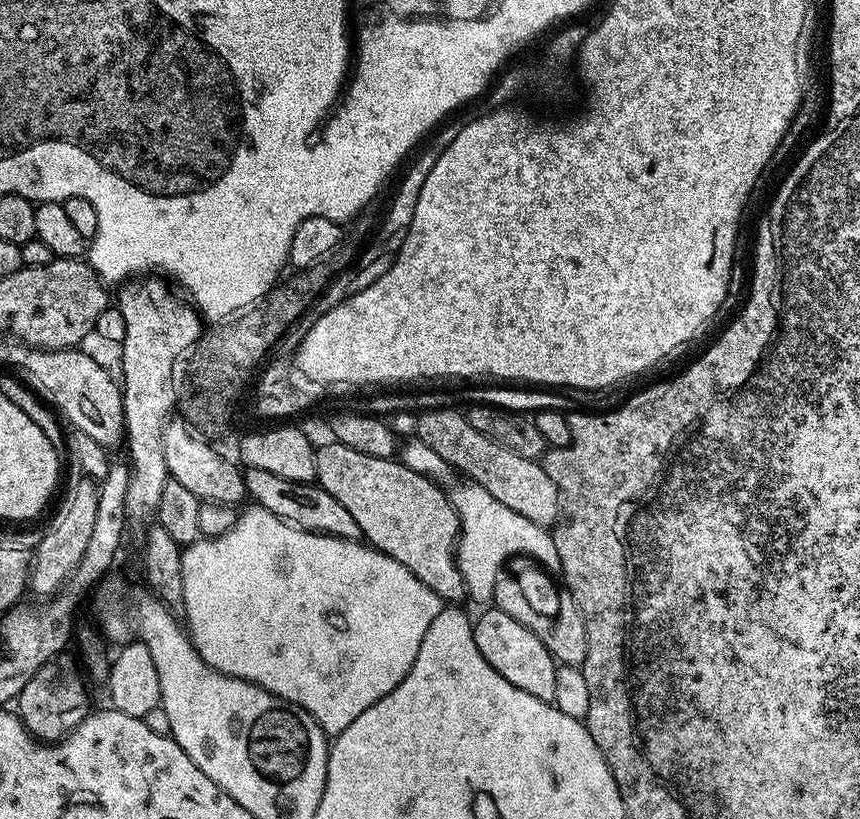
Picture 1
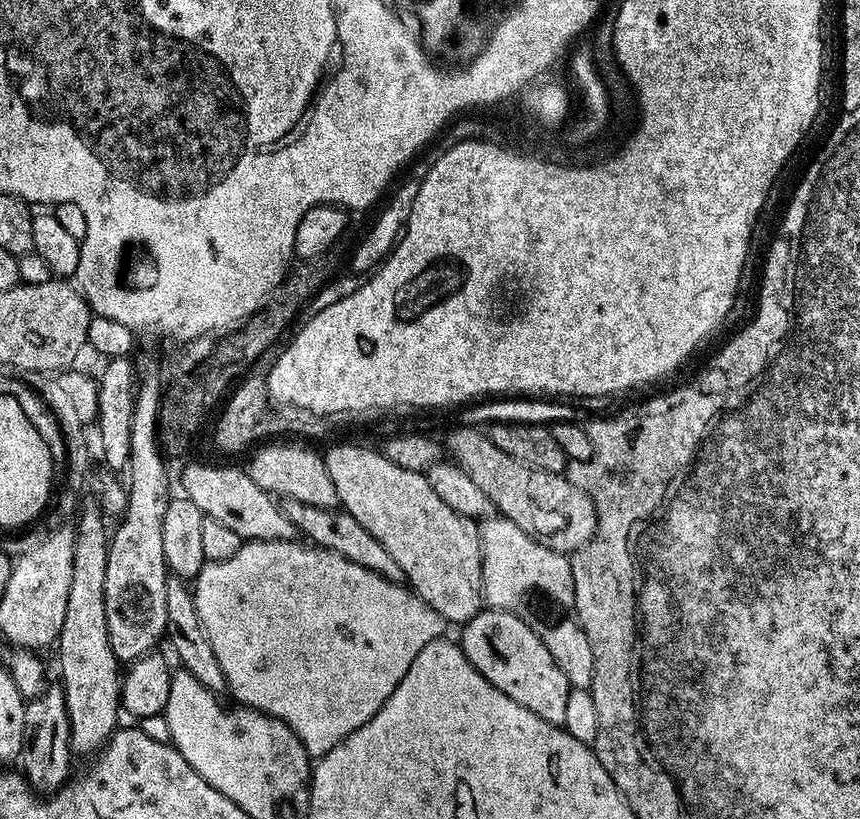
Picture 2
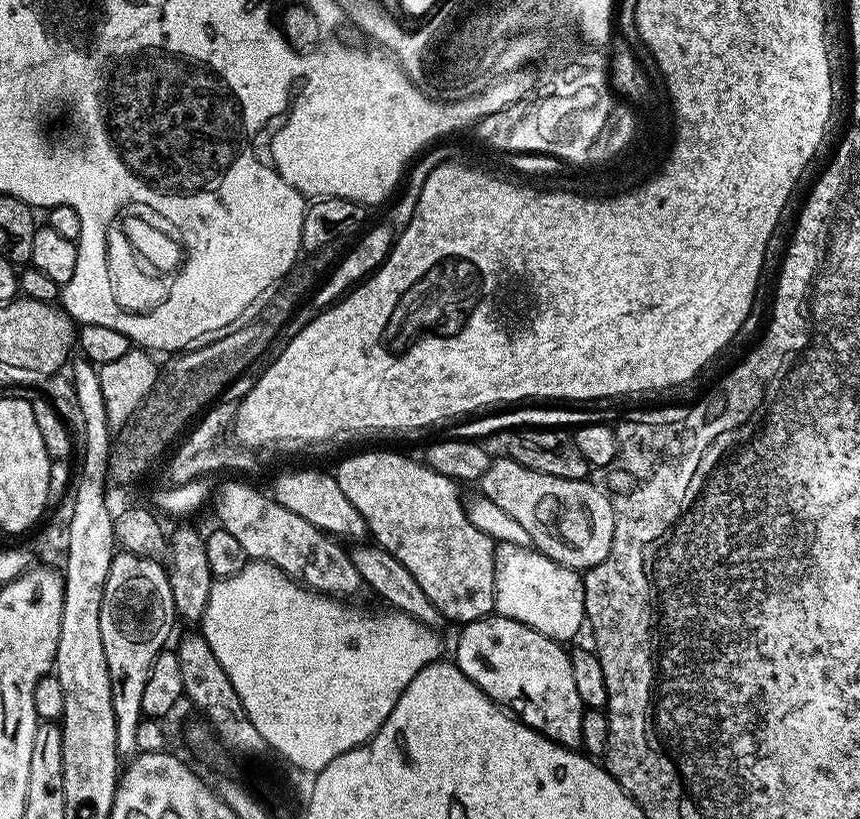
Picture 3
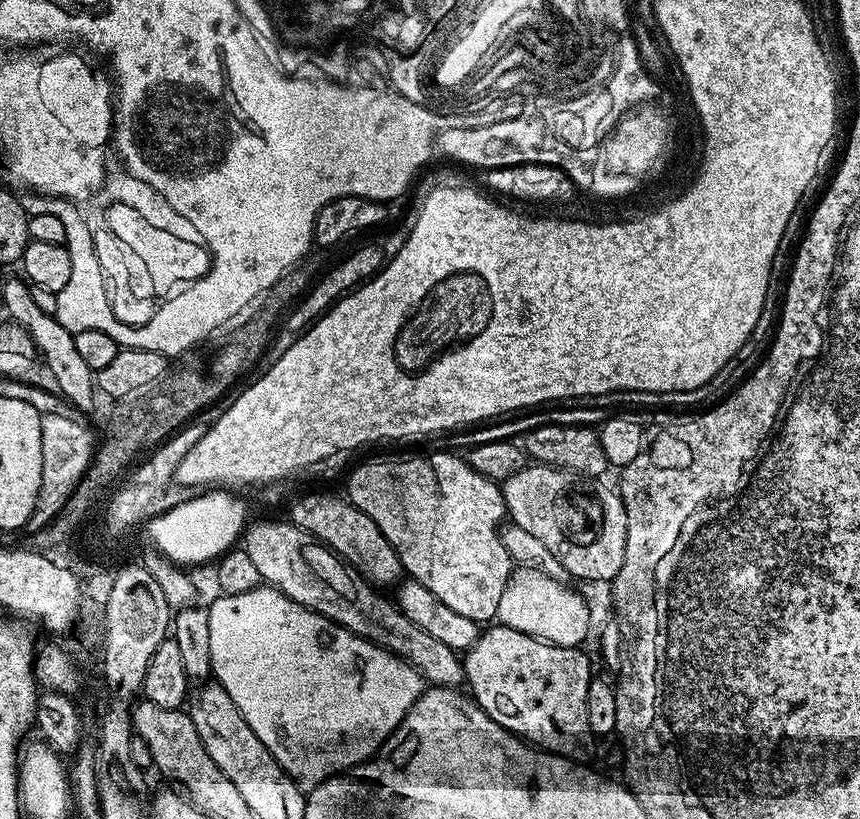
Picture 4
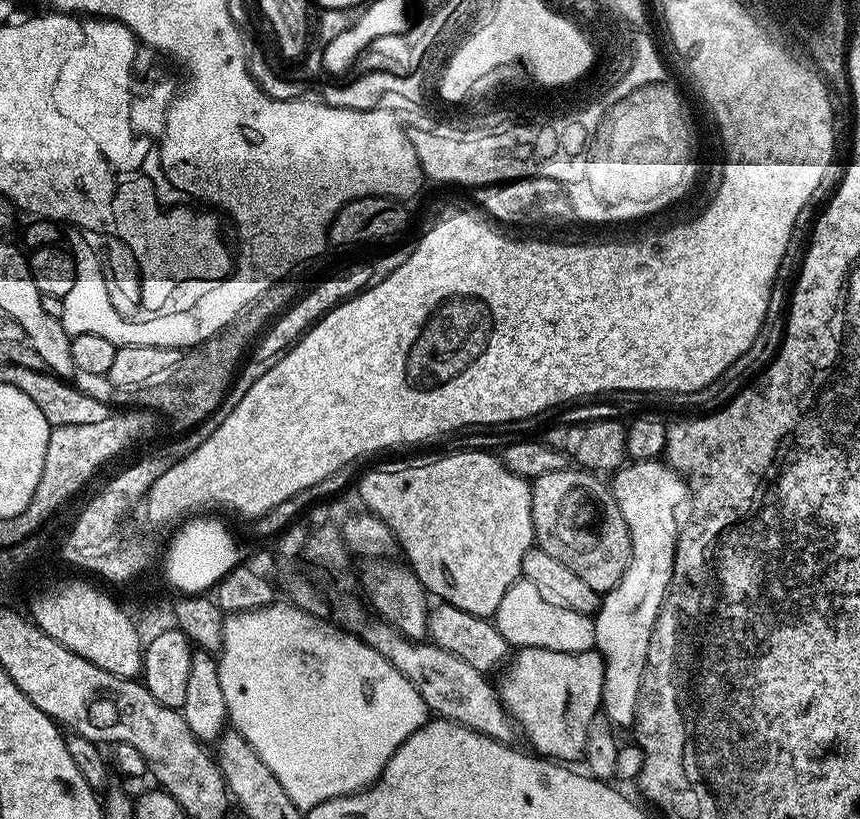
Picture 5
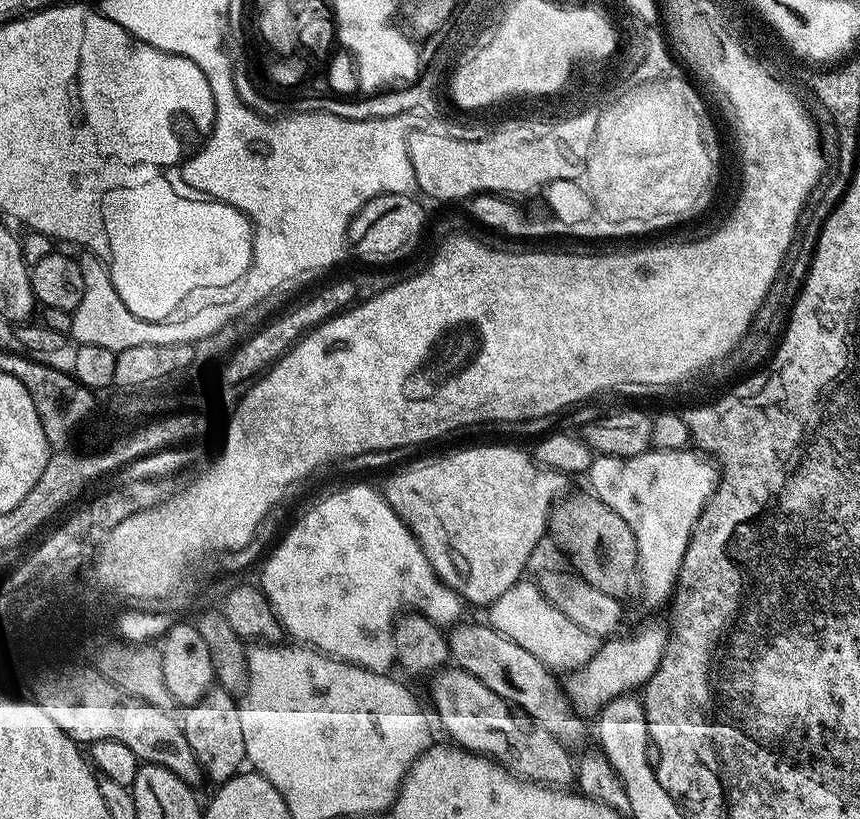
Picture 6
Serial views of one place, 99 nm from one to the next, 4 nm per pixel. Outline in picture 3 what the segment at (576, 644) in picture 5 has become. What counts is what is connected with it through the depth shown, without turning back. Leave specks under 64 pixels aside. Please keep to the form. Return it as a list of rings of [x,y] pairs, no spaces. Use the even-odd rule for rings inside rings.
[[[502,544],[496,549],[496,606],[495,611],[499,615],[522,622],[526,626],[530,626],[534,630],[538,630],[542,634],[546,634],[551,640],[558,640],[561,642],[569,642],[580,632],[580,627],[583,629],[586,624],[586,617],[584,611],[586,610],[586,594],[584,593],[584,578],[583,575],[575,568],[567,568],[558,562],[554,562],[550,557],[542,555],[536,551],[535,548],[523,548],[522,546],[514,546],[513,544]]]

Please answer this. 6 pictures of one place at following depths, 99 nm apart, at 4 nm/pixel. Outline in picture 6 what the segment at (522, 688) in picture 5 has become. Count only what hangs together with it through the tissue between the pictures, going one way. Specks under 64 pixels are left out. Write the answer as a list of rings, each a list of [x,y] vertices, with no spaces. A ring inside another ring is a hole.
[[[644,624],[633,636],[605,639],[586,666],[575,669],[563,681],[562,687],[572,702],[573,710],[581,718],[592,718],[616,696],[643,689],[662,662],[662,654],[668,645],[668,634],[669,629],[665,625],[663,628],[660,624]]]

